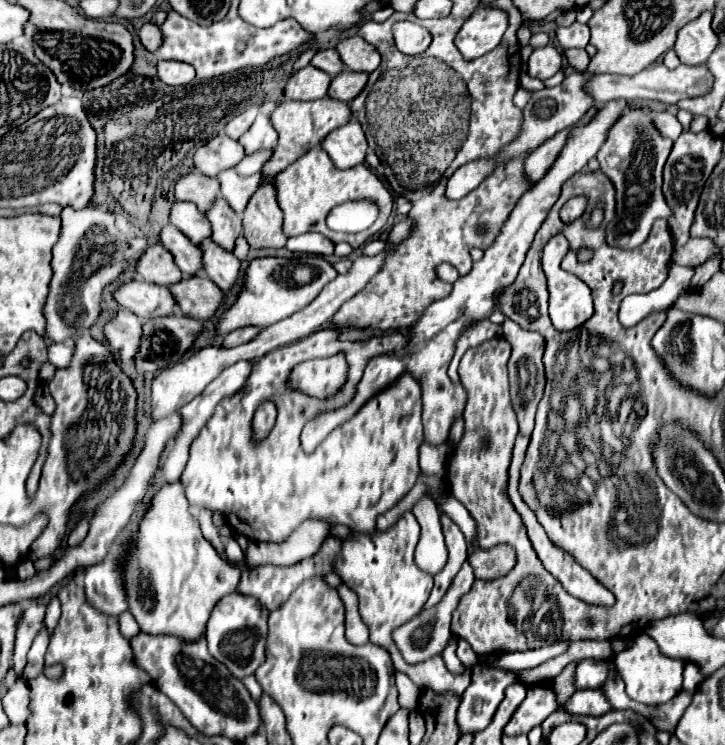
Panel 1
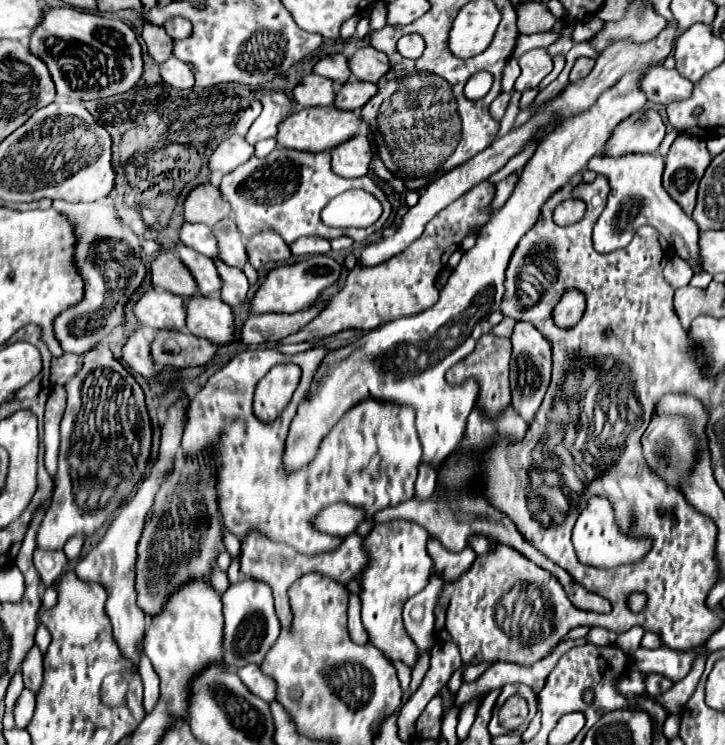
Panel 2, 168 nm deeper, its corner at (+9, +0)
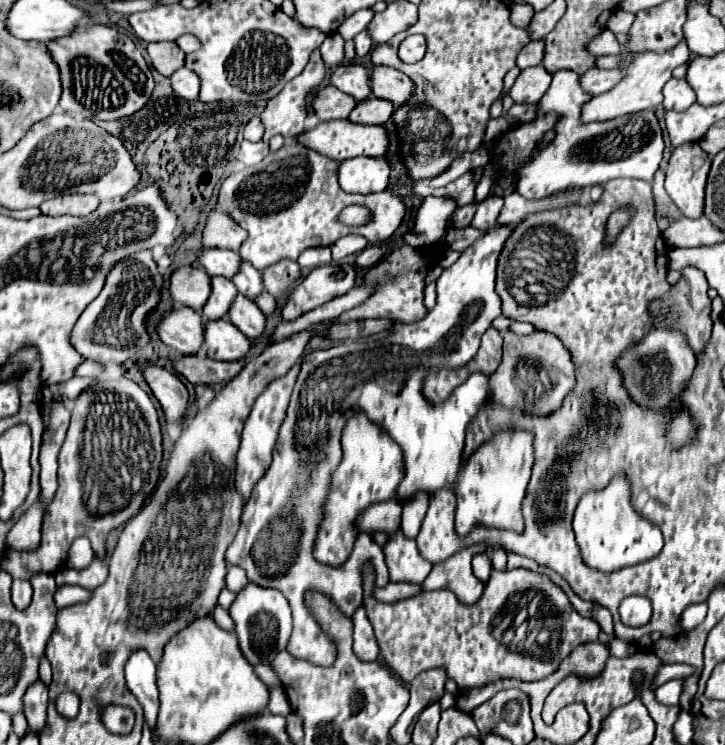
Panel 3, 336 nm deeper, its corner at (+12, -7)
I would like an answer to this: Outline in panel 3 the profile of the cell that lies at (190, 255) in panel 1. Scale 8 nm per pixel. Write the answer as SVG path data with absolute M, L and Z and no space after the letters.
M220 275L210 277L210 285L212 285L210 297L208 297L206 305L202 307L204 321L212 321L212 319L226 317L228 307L232 303L234 295L238 293L236 287L234 287L234 283L230 279L226 279L226 277L220 277Z

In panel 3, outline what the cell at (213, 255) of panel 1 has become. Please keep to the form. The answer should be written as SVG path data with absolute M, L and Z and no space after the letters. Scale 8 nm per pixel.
M236 295L236 299L230 305L228 319L248 337L256 339L264 331L264 313L256 307L256 303L244 295Z

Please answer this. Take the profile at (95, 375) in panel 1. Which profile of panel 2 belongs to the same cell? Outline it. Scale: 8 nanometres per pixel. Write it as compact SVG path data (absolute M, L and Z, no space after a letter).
M99 344L83 356L83 368L69 384L65 384L65 390L67 410L61 420L61 452L59 472L55 476L55 494L53 504L49 506L39 528L39 548L43 550L63 550L65 542L75 534L93 536L115 514L117 508L127 504L143 480L151 458L153 430L145 406L145 394L129 370L113 358L107 344Z

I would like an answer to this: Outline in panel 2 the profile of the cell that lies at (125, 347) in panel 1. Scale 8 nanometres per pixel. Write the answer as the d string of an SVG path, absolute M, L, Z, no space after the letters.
M139 328L133 332L123 348L123 360L141 376L145 378L157 378L159 370L155 368L155 362L151 360L151 342L145 338L143 330Z

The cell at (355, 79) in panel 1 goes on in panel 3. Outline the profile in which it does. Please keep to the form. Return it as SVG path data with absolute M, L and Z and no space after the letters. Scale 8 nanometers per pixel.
M368 97L368 99L362 99L356 103L356 107L348 115L348 119L352 123L362 123L362 125L384 125L390 119L392 111L394 111L392 101Z

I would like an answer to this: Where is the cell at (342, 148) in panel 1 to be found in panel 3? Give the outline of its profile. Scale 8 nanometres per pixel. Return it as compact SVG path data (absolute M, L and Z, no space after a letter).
M352 157L338 165L338 181L346 193L376 193L388 185L388 163L384 157Z

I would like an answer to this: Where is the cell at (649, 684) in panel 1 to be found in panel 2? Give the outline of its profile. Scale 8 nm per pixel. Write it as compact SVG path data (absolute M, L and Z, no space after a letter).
M649 674L645 684L647 684L647 694L649 696L659 696L659 694L663 694L671 688L671 680L661 676L661 674Z

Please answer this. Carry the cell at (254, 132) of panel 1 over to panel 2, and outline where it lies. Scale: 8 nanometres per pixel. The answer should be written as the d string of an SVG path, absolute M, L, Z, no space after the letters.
M267 92L261 98L261 104L263 112L245 136L249 144L257 144L259 140L275 136L279 124L291 114L291 98L285 92Z

